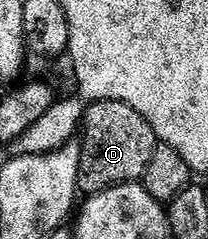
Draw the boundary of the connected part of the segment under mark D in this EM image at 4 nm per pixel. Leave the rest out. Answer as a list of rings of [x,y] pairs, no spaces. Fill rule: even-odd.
[[[98,100],[87,109],[82,121],[78,190],[90,197],[123,183],[140,182],[143,174],[139,167],[149,169],[156,146],[157,140],[149,121],[145,121],[137,109],[121,101]]]

